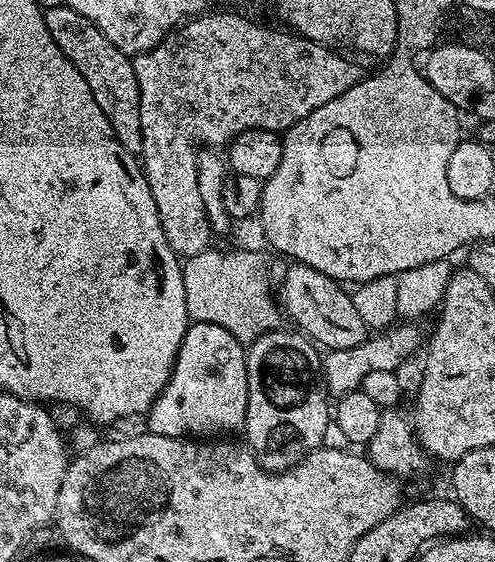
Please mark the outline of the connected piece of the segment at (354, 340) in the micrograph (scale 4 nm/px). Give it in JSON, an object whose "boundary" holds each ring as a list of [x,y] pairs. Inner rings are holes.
{"boundary":[[[295,261],[287,265],[289,267],[284,271],[284,280],[278,283],[278,302],[283,314],[287,318],[289,315],[297,323],[293,324],[321,348],[337,351],[362,345],[370,330],[362,321],[361,314],[354,309],[351,294],[335,279],[326,277],[326,273],[318,273],[318,269]]]}

